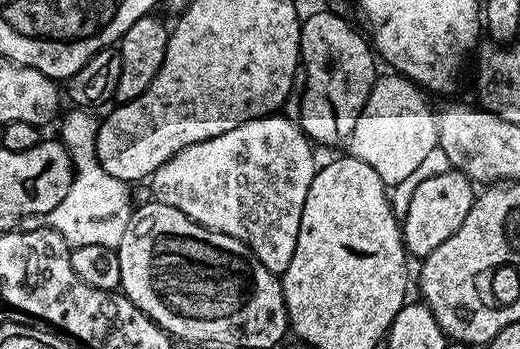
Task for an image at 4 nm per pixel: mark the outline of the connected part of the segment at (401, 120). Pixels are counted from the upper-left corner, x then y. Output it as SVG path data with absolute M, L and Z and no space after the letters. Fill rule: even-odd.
M402 75L390 76L380 76L372 87L357 127L351 132L349 153L361 159L361 163L369 163L381 175L384 185L394 187L416 176L414 173L426 163L427 156L439 149L439 136L436 114L433 109L431 113L420 86Z

